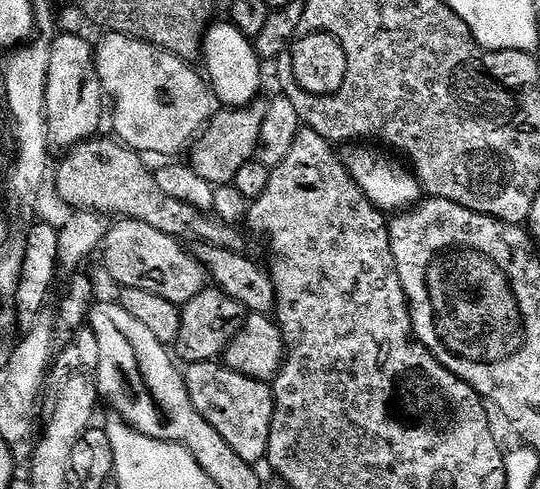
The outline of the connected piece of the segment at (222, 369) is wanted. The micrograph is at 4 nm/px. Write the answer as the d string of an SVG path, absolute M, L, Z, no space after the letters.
M194 362L189 367L184 375L196 410L250 464L265 461L274 417L273 387L267 381L246 376L222 362Z

